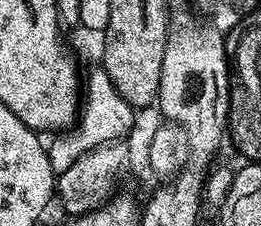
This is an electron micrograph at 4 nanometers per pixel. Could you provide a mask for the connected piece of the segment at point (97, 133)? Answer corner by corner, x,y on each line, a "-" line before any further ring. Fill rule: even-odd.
100,65
94,67
87,77
85,76
83,104
77,122
69,130
58,134
54,138
56,140
53,143
50,142
46,148
55,175
66,172
79,157
93,151
94,148
126,138
126,133
135,123
135,109
119,95
111,84
105,68

